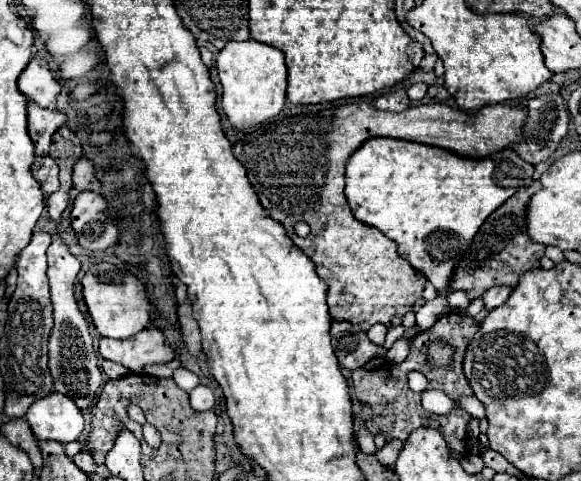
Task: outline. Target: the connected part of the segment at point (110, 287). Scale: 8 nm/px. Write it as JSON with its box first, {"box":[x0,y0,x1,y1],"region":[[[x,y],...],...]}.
{"box":[80,262,150,338],"region":[[[106,262],[92,264],[84,272],[80,284],[82,284],[82,296],[86,302],[88,314],[100,336],[130,338],[150,324],[150,304],[146,300],[144,286],[126,268],[106,264]]]}

